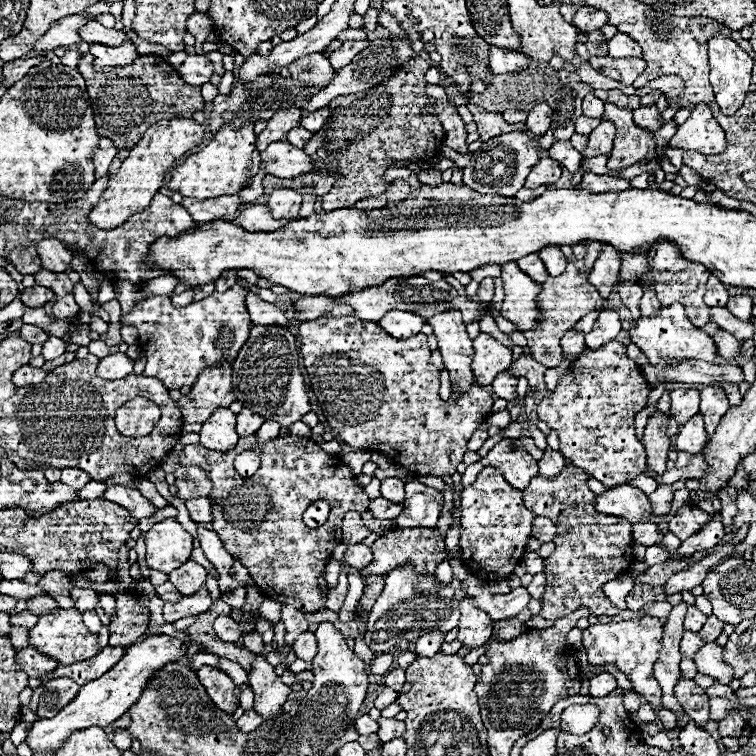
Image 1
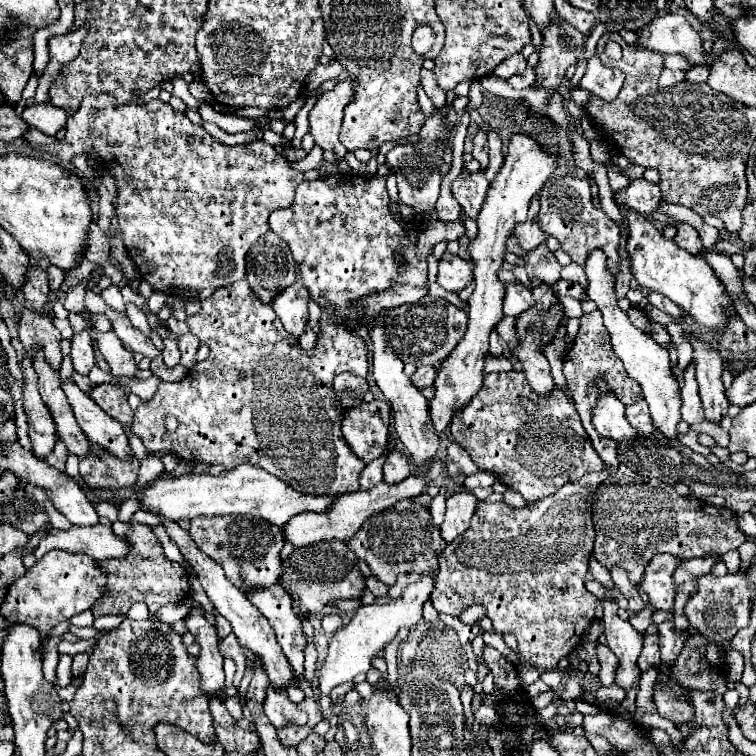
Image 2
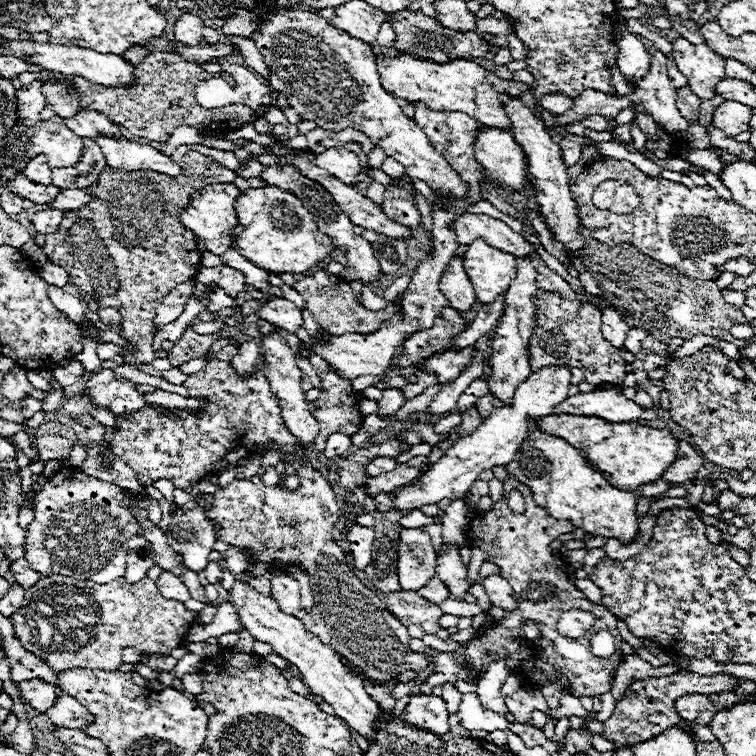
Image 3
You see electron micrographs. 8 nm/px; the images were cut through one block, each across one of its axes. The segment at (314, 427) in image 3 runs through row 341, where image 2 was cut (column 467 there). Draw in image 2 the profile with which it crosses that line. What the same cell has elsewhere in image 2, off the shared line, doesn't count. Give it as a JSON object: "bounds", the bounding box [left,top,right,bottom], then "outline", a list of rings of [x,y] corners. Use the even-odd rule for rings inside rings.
{"bounds":[438,252,472,292],"outline":[[[444,252],[438,264],[438,284],[444,290],[460,292],[472,280],[472,264],[458,254]]]}

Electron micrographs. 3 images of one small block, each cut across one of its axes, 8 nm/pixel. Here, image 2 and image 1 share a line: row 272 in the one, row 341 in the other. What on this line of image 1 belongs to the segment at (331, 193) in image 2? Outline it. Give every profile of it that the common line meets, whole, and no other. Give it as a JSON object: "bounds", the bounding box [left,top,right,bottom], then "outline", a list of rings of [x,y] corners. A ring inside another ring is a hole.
{"bounds":[298,316,494,476],"outline":[[[322,316],[318,320],[302,322],[298,326],[300,350],[304,356],[304,366],[310,376],[310,386],[316,394],[316,400],[326,416],[326,422],[334,432],[344,438],[344,442],[358,450],[378,450],[394,458],[396,464],[402,464],[406,470],[416,472],[416,476],[442,476],[444,472],[454,474],[456,466],[462,462],[468,452],[468,440],[476,426],[488,416],[494,400],[490,392],[474,384],[470,392],[442,402],[438,396],[440,372],[430,362],[428,338],[416,334],[408,340],[390,338],[376,322],[368,322],[356,316]]]}

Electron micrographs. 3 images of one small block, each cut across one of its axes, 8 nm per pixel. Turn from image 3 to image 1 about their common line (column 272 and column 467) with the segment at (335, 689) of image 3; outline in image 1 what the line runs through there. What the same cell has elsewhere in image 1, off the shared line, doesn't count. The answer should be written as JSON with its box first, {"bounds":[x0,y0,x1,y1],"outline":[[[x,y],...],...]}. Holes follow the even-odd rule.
{"bounds":[458,598,492,650],"outline":[[[468,598],[460,602],[460,610],[462,610],[462,616],[458,624],[458,640],[468,650],[476,650],[484,646],[492,636],[492,620],[488,618],[488,614],[472,606]]]}

